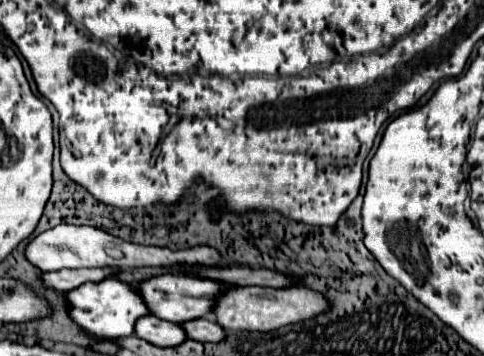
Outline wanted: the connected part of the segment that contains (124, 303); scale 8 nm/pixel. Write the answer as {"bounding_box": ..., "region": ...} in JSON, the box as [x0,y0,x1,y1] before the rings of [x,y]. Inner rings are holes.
{"bounding_box":[67,279,151,339],"region":[[[105,279],[103,283],[85,283],[85,285],[69,291],[67,297],[69,297],[73,321],[77,321],[85,331],[89,331],[89,333],[93,333],[95,337],[101,337],[101,339],[121,339],[121,337],[133,335],[137,319],[151,313],[151,311],[147,311],[147,305],[143,303],[143,297],[139,295],[137,287],[133,287],[129,283],[123,283],[119,279]]]}

